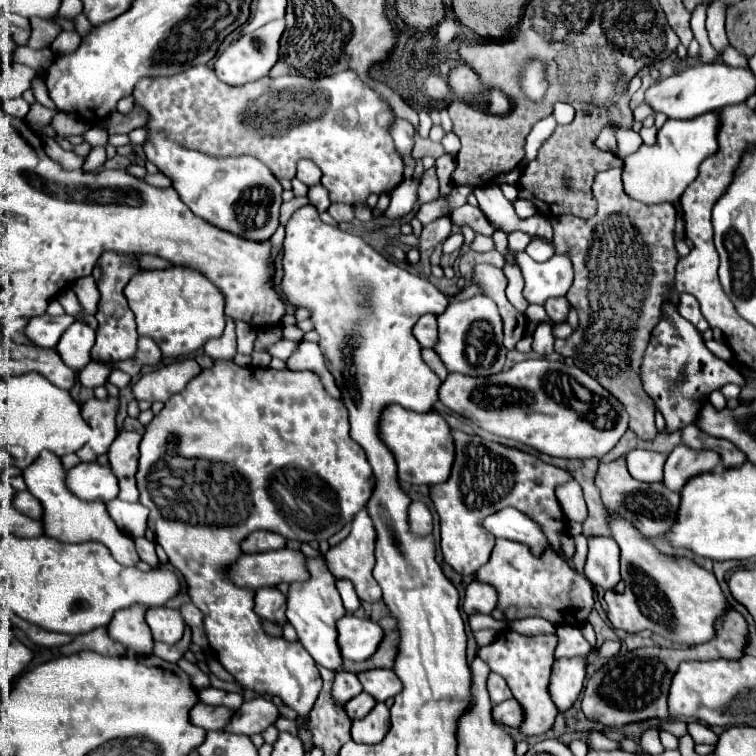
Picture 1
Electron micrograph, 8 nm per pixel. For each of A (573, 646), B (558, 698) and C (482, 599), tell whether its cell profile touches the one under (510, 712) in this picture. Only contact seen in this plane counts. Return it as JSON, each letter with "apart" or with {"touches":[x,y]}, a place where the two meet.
{"A":"apart","B":"apart","C":"apart"}

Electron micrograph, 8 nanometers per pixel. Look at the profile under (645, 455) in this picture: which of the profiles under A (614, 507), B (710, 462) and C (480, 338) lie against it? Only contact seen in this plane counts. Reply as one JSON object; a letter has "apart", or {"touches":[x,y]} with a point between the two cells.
{"A":{"touches":[634,476]},"B":{"touches":[663,467]},"C":"apart"}

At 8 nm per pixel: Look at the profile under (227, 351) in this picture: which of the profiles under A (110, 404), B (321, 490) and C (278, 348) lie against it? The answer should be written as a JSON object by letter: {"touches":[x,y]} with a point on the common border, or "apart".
{"A":"apart","B":{"touches":[223,359]},"C":"apart"}

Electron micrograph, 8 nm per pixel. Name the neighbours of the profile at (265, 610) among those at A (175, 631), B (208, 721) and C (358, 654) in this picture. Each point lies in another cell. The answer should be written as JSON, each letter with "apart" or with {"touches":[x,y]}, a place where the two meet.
{"A":"apart","B":"apart","C":"apart"}

